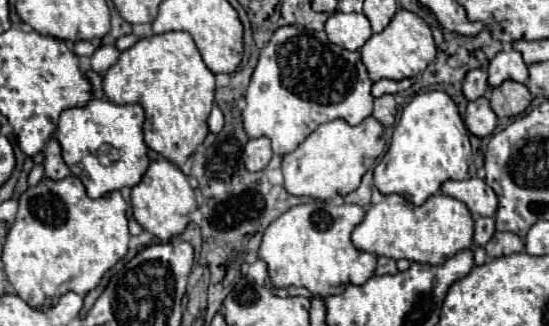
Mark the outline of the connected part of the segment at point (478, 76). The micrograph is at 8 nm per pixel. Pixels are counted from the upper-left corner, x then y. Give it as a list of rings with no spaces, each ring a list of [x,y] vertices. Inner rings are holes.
[[[471,69],[463,79],[463,95],[469,101],[483,97],[487,91],[487,73],[483,69]]]

